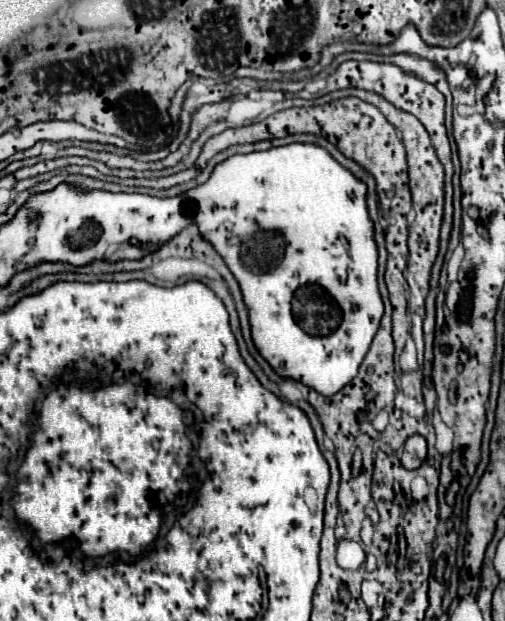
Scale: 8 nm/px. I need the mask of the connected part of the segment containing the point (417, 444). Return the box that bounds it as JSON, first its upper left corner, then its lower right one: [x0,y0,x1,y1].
[400,434,426,470]

